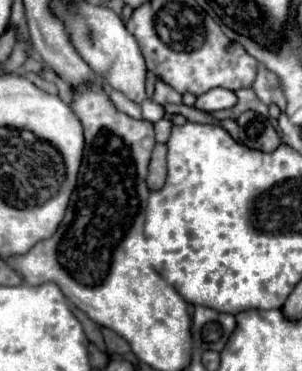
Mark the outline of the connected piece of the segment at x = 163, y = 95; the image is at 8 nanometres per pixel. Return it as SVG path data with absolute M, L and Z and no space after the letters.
M158 81L156 83L156 93L154 93L154 101L160 103L160 105L166 105L166 103L174 103L174 105L180 105L182 103L182 95L176 93L174 89L170 89L170 85Z

